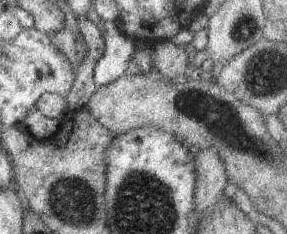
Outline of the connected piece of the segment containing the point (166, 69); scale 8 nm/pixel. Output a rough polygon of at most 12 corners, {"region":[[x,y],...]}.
{"region":[[170,40],[157,42],[152,65],[165,79],[185,75],[187,52]]}

